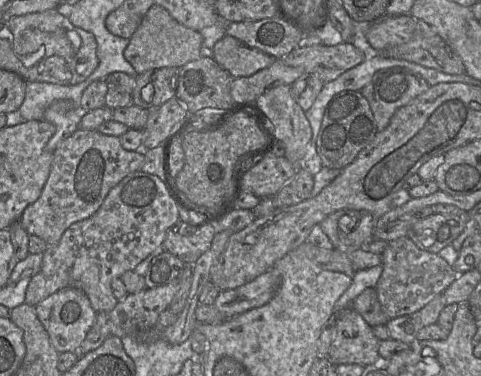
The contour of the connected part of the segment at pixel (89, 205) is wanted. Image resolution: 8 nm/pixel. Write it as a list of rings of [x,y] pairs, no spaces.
[[[78,128],[72,135],[64,139],[53,152],[51,170],[41,195],[24,209],[19,223],[28,235],[41,238],[48,246],[56,245],[70,225],[95,214],[108,192],[127,175],[139,171],[143,162],[144,150],[128,151],[122,147],[120,138],[117,136],[105,135],[98,130]]]

